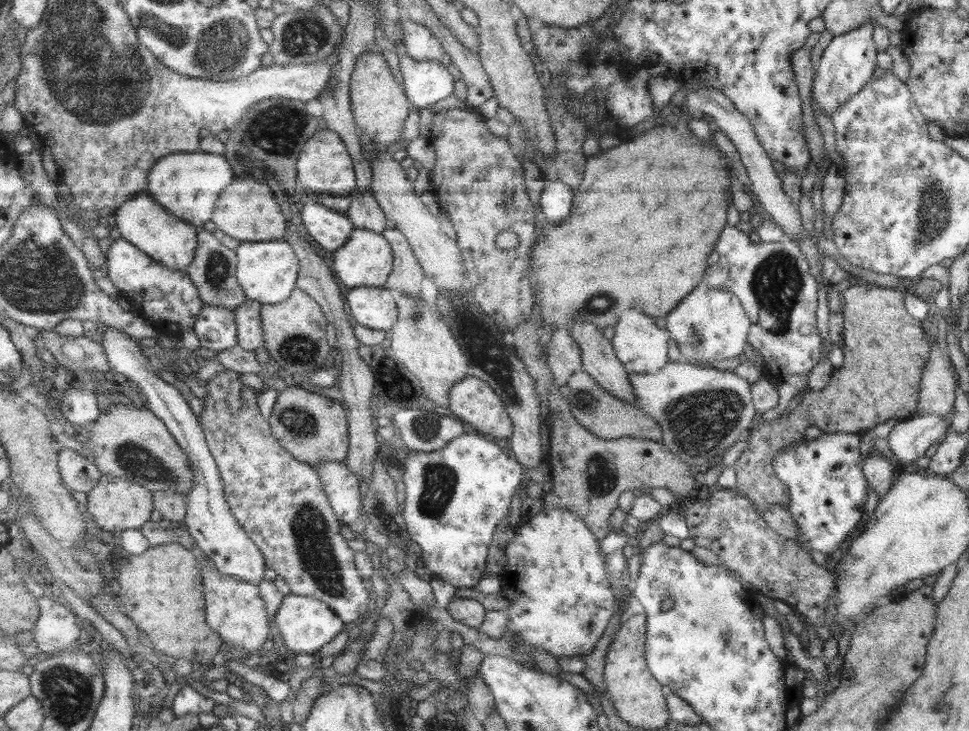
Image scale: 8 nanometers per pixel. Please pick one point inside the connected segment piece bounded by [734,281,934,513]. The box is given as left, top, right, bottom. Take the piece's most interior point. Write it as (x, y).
(886, 349)

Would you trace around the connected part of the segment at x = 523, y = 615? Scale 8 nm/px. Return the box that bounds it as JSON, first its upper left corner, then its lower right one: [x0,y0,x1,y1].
[504,506,619,666]

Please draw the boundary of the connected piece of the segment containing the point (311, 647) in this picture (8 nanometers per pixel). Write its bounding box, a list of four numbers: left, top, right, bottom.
[276,593,347,656]

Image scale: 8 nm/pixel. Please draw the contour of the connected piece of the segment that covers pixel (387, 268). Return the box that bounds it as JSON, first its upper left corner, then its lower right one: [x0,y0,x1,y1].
[335,227,395,289]

